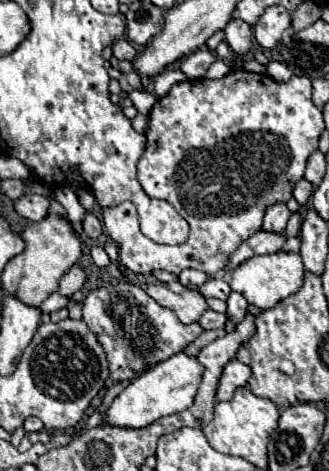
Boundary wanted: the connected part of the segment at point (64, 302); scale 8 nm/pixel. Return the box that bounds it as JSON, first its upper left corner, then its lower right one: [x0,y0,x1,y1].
[40,291,70,313]

